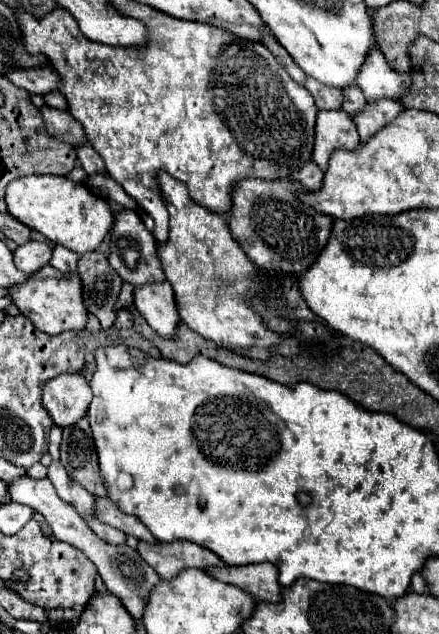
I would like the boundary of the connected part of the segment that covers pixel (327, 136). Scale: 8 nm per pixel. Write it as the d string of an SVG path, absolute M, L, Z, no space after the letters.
M319 110L315 122L313 160L321 170L327 168L329 156L335 148L353 150L357 144L359 144L359 134L349 114L345 114L343 110Z

